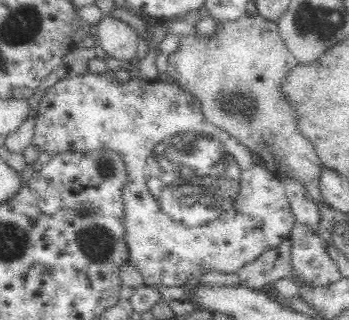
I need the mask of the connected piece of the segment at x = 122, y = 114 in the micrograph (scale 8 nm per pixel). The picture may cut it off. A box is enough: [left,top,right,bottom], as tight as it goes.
[33,70,295,288]

